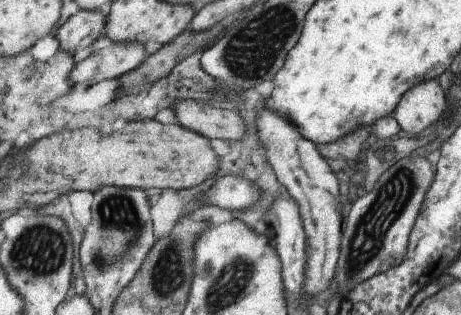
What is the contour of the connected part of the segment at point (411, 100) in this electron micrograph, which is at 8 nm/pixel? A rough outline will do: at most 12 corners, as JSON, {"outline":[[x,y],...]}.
{"outline":[[435,80],[411,88],[393,116],[409,136],[429,132],[445,111]]}

